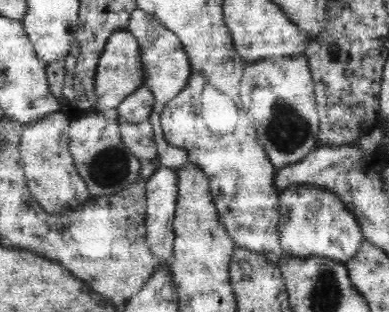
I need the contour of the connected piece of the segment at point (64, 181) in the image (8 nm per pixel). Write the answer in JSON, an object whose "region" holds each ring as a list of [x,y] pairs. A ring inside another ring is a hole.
{"region":[[[57,111],[26,124],[22,129],[19,151],[26,183],[32,197],[47,213],[75,211],[91,198],[88,185],[76,170],[69,151],[69,128],[70,118],[62,111]]]}

